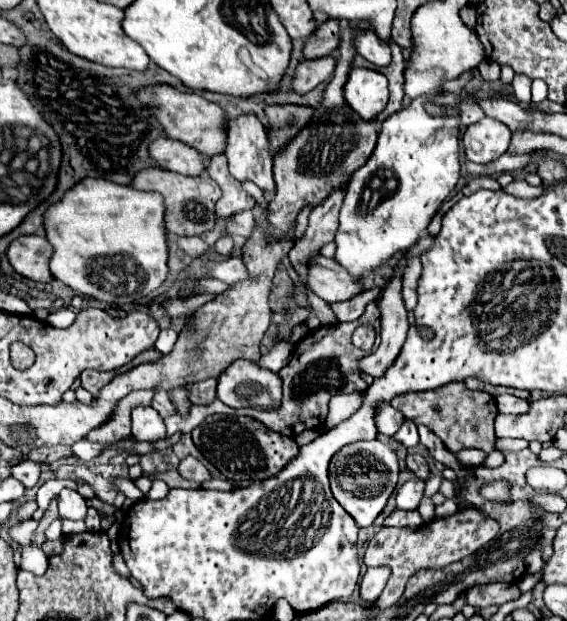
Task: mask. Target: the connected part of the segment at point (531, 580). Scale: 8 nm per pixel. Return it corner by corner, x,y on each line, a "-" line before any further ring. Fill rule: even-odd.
544,562
543,568
535,575
528,573
525,573
523,575
522,579
520,579
520,581
518,582
518,584
520,584
520,591
522,594
530,591
537,583
542,582
545,565
546,562

